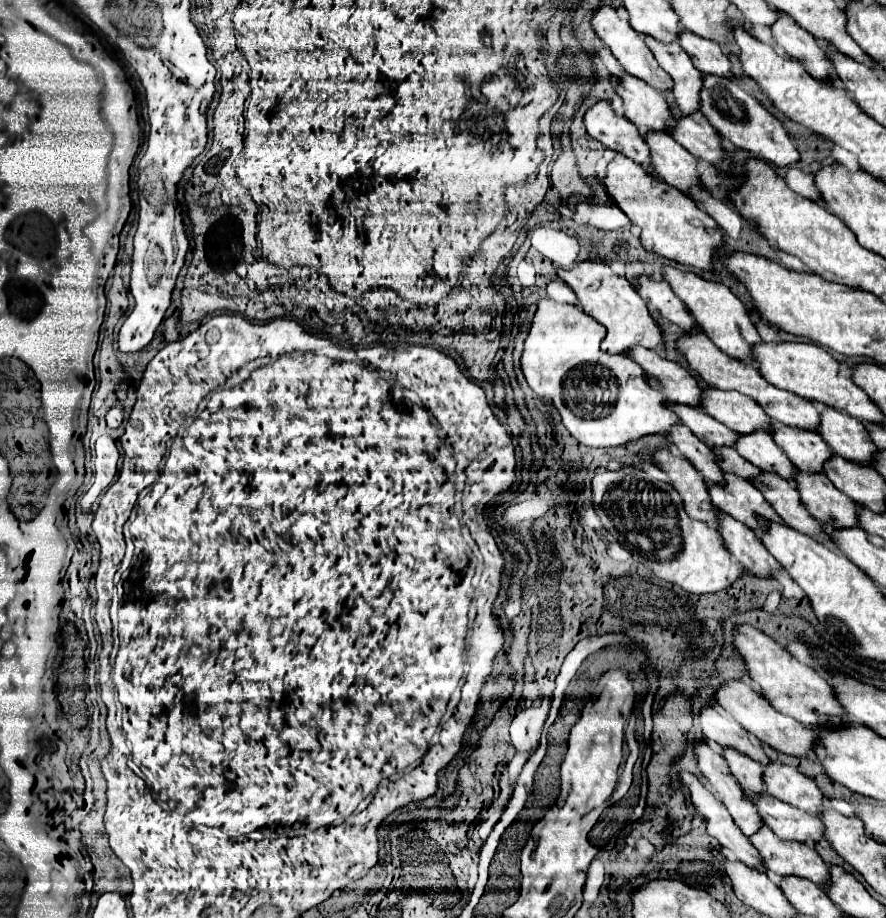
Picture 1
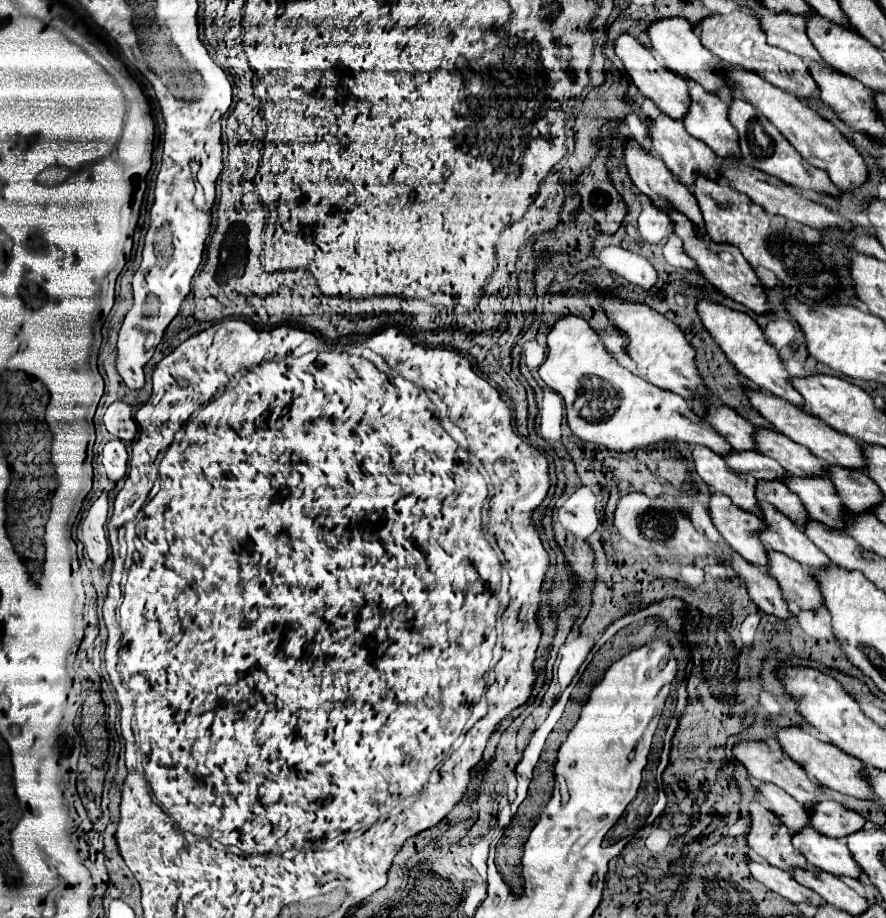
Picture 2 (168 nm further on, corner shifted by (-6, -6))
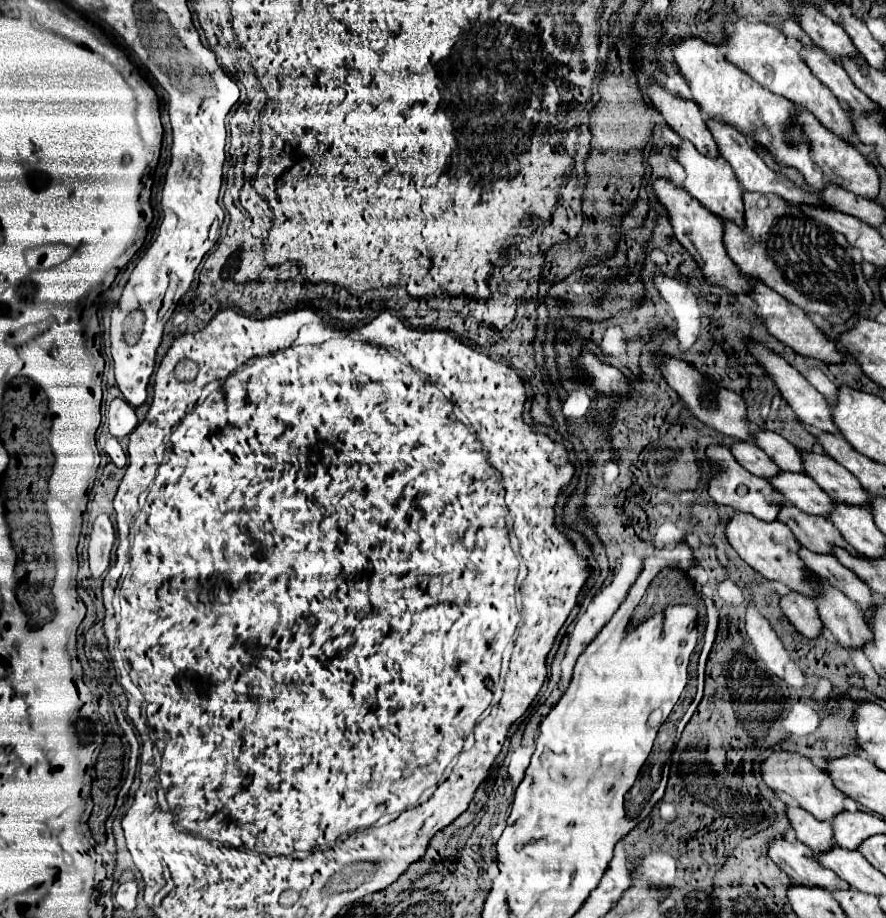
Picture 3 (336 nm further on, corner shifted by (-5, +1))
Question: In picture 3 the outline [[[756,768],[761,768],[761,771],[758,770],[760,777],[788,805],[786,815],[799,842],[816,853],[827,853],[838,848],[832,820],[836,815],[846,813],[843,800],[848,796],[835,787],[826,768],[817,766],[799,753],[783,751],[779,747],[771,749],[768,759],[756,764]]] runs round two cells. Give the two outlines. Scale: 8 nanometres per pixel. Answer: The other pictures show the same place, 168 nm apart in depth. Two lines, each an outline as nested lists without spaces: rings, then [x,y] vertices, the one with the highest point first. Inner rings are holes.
[[[778,747],[771,749],[768,759],[756,764],[756,768],[761,768],[758,774],[785,805],[803,808],[818,821],[832,821],[836,815],[846,813],[843,800],[848,796],[835,787],[826,768],[817,766],[809,758]]]
[[[788,806],[786,815],[795,831],[797,840],[816,853],[827,853],[838,848],[832,821],[818,821],[810,812],[796,806]]]

